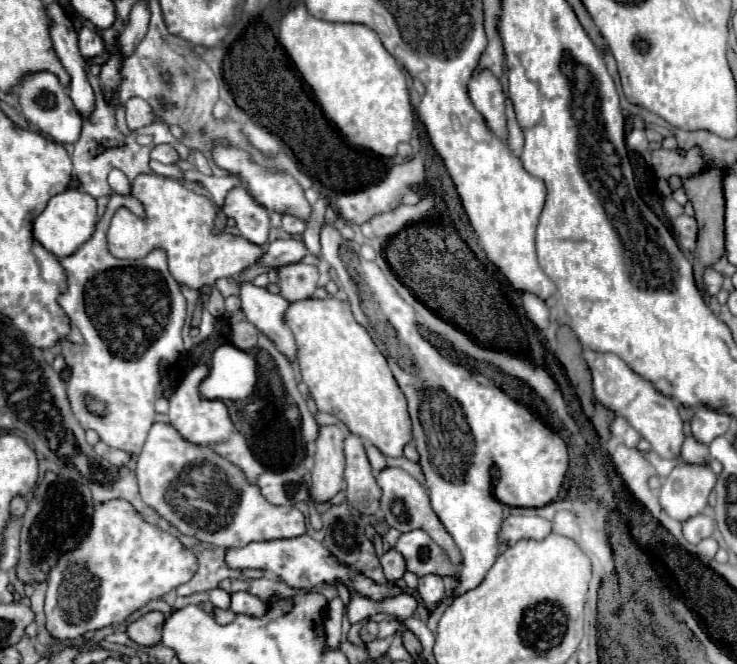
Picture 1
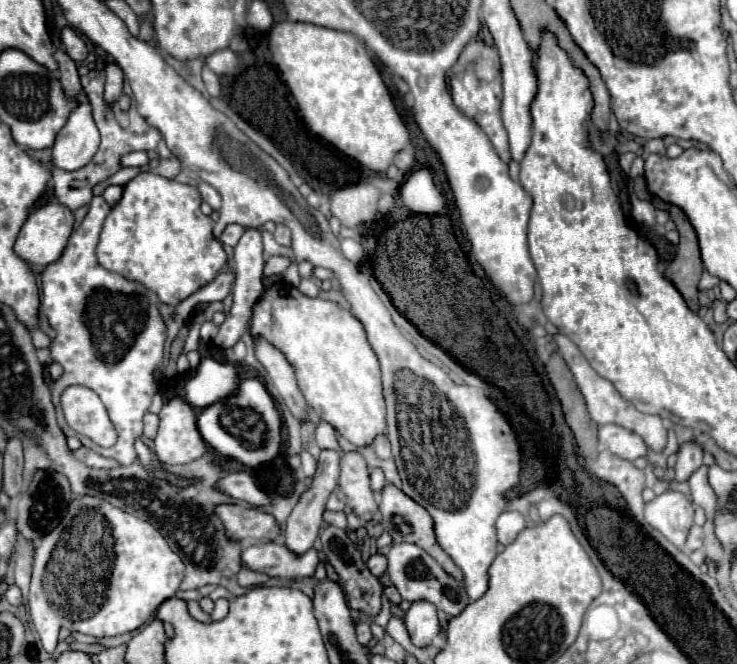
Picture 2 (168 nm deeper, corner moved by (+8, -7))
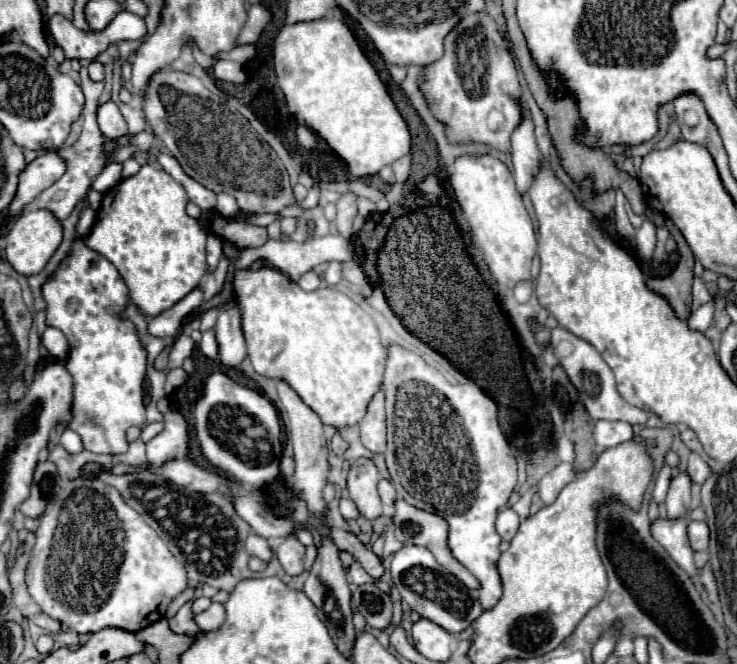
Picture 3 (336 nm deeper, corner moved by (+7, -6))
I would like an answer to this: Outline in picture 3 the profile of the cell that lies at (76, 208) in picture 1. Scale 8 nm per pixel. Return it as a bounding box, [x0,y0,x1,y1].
[5,209,63,277]

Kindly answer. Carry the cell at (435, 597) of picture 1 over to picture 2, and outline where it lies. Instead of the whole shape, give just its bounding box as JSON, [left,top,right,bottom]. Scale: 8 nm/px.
[404,600,440,646]

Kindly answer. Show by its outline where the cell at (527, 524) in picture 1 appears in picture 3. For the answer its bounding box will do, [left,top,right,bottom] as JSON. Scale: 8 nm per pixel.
[497,507,519,541]

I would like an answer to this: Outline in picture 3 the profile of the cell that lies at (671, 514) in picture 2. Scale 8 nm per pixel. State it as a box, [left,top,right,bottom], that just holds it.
[651,519,697,577]

